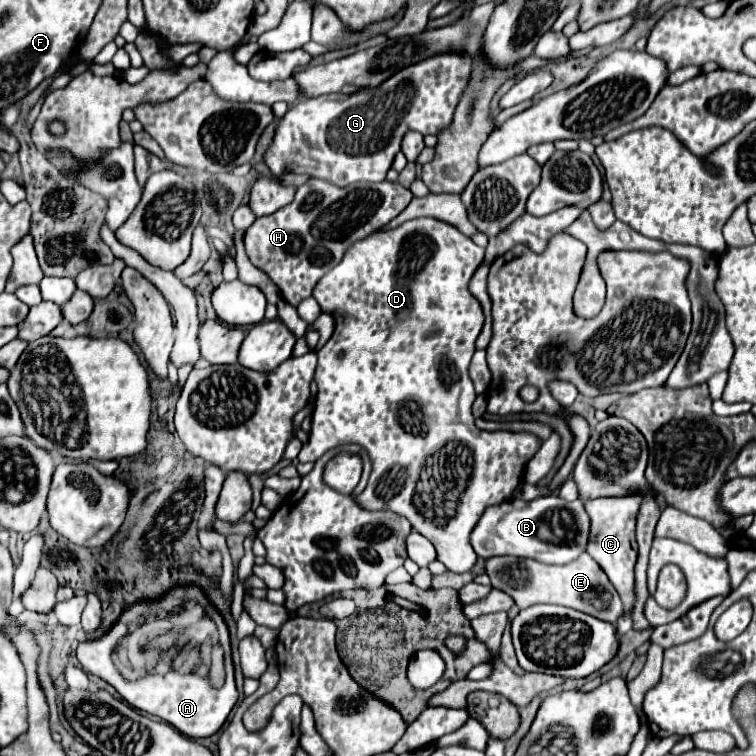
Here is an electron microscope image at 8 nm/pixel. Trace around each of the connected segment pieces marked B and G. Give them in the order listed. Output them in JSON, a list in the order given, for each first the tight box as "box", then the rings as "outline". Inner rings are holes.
[{"box":[470,495,590,563],"outline":[[[550,495],[550,497],[540,497],[528,503],[526,501],[508,501],[508,503],[504,501],[504,503],[486,507],[486,511],[482,513],[480,521],[476,523],[470,535],[470,545],[474,547],[476,555],[482,559],[496,557],[496,555],[514,555],[514,557],[530,557],[542,563],[568,563],[586,551],[588,533],[590,533],[588,521],[590,519],[580,499],[568,503],[568,501],[562,501],[558,495]],[[560,509],[570,511],[570,515],[574,517],[574,537],[570,537],[570,543],[566,537],[558,541],[554,529],[548,527],[548,513],[552,515],[554,511],[560,511]]]},{"box":[264,53,470,187],"outline":[[[444,53],[406,67],[368,91],[348,97],[330,93],[300,101],[280,119],[264,161],[274,175],[292,169],[294,173],[330,179],[340,187],[356,181],[384,181],[400,151],[404,133],[414,129],[424,135],[436,135],[450,125],[468,77],[470,59],[458,53]]]}]

